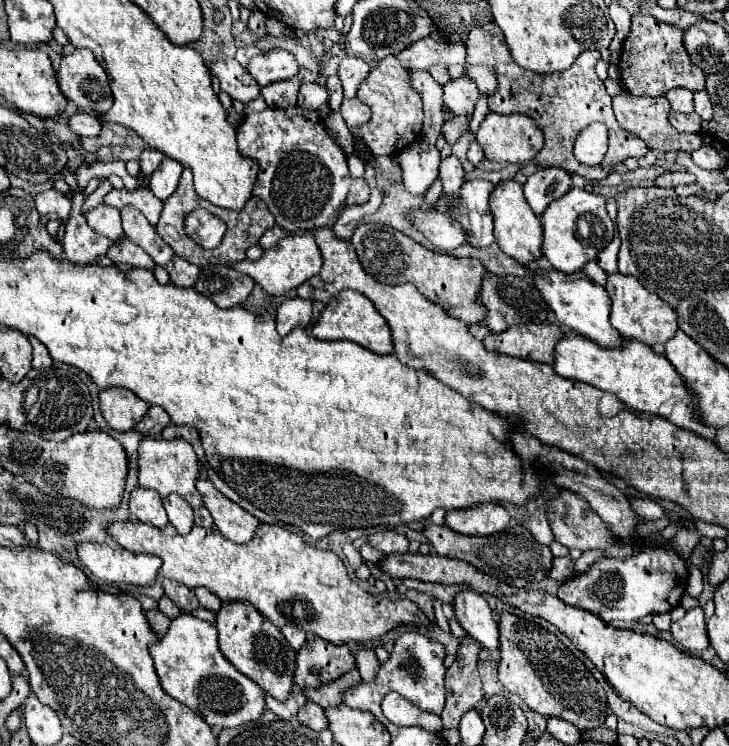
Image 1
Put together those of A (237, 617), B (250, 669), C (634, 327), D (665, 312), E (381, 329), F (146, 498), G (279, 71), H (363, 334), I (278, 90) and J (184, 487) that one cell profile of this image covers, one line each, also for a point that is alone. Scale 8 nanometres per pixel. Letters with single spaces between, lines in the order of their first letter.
A B
C D
E H
F
G
I
J

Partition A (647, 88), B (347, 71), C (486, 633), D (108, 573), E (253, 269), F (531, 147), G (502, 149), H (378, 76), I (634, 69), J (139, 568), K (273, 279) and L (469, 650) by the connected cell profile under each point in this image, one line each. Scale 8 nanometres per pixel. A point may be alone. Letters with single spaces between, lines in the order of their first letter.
A I
B
C
D J
E K
F G
H
L

